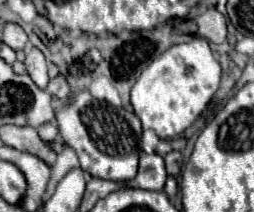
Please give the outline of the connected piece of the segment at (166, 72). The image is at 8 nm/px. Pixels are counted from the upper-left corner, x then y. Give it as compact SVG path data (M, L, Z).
M204 38L176 44L154 58L132 88L132 107L144 128L156 130L160 138L174 138L202 114L220 86L220 64Z

